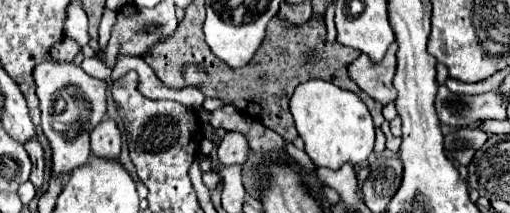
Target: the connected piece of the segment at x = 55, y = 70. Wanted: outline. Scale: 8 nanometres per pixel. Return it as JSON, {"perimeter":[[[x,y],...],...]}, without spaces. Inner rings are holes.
{"perimeter":[[[59,59],[37,63],[33,69],[33,79],[39,99],[39,109],[41,109],[41,129],[53,151],[51,153],[51,177],[61,179],[65,183],[69,179],[71,171],[75,167],[85,165],[91,157],[89,131],[93,131],[93,127],[97,127],[107,113],[107,83],[87,75],[79,65],[75,65],[71,61],[59,61]]]}

